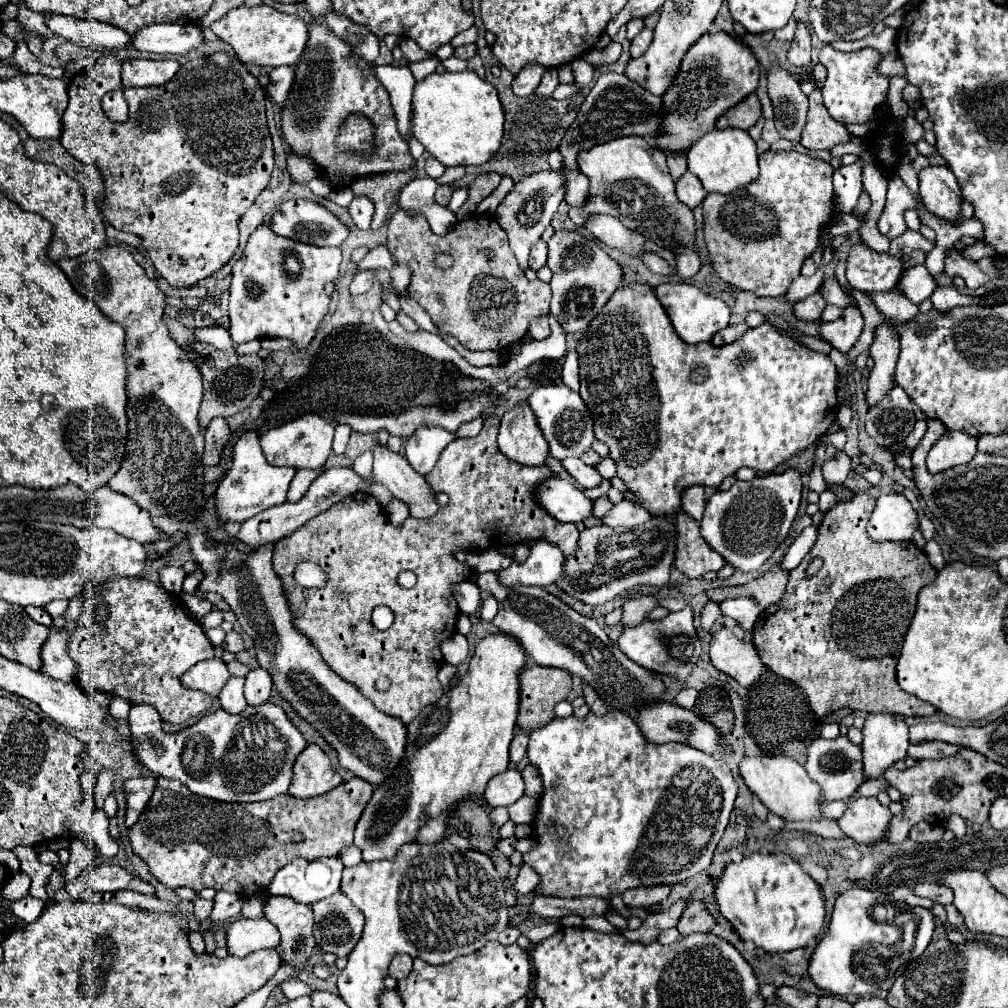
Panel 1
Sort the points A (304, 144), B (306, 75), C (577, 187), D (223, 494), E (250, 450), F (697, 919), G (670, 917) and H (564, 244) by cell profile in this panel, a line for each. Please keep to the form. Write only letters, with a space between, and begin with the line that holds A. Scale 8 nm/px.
A B
C
D E
F
G
H

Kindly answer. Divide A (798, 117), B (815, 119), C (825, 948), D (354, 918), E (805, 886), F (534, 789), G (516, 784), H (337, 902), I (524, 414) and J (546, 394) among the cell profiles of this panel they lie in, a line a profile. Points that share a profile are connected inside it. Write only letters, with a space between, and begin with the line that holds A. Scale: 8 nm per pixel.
A
B
C
D H
E
F
G
I
J

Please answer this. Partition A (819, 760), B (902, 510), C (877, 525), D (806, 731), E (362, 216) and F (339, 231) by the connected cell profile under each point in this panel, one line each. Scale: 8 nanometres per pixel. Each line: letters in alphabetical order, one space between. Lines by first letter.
A
B C
D
E
F

